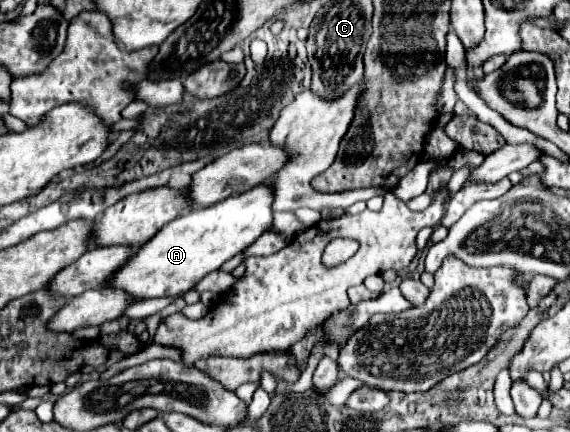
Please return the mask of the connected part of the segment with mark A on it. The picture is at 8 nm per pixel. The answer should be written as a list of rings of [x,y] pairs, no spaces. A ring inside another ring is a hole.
[[[266,182],[216,202],[216,206],[192,210],[166,224],[152,240],[140,246],[130,262],[122,266],[122,270],[118,270],[118,274],[114,274],[114,278],[110,278],[106,284],[122,286],[122,290],[134,294],[138,300],[188,292],[206,274],[218,270],[232,256],[244,252],[252,242],[272,228],[272,204],[274,186]]]

